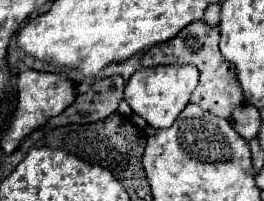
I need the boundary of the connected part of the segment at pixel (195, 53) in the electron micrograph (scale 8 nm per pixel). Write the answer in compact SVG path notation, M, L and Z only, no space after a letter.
M203 20L191 22L175 38L147 50L143 54L141 64L143 66L159 66L159 64L191 64L191 66L195 66L201 76L199 76L199 84L193 92L191 102L199 104L203 110L207 110L215 116L231 120L233 110L245 104L245 96L237 82L235 66L231 66L231 62L227 62L223 58L223 54L219 52L219 36L221 36L219 26L209 26Z

